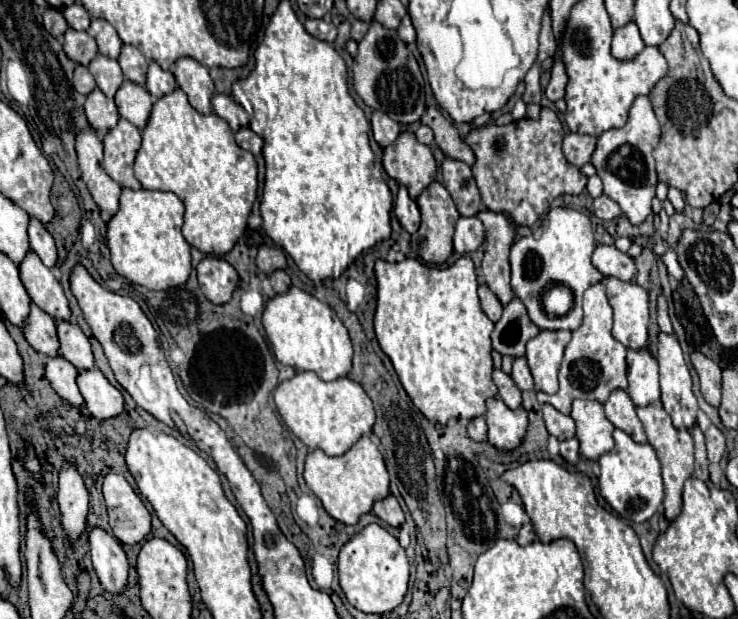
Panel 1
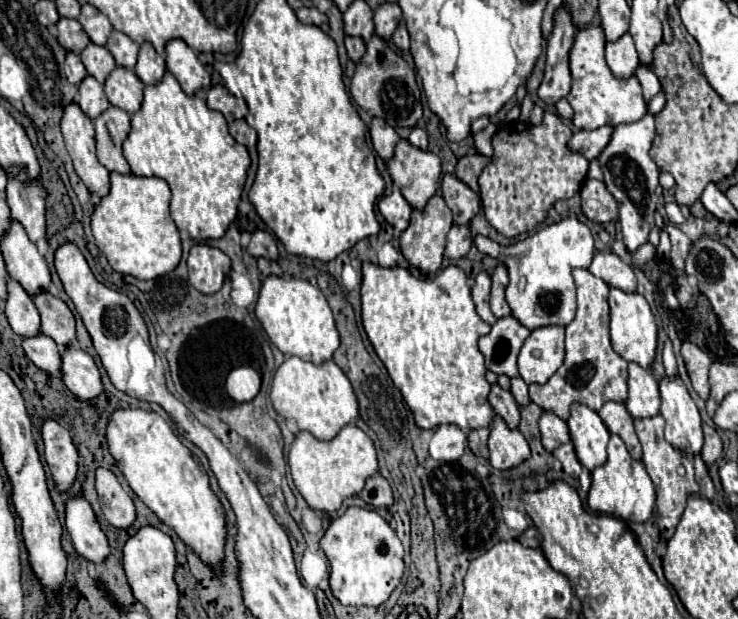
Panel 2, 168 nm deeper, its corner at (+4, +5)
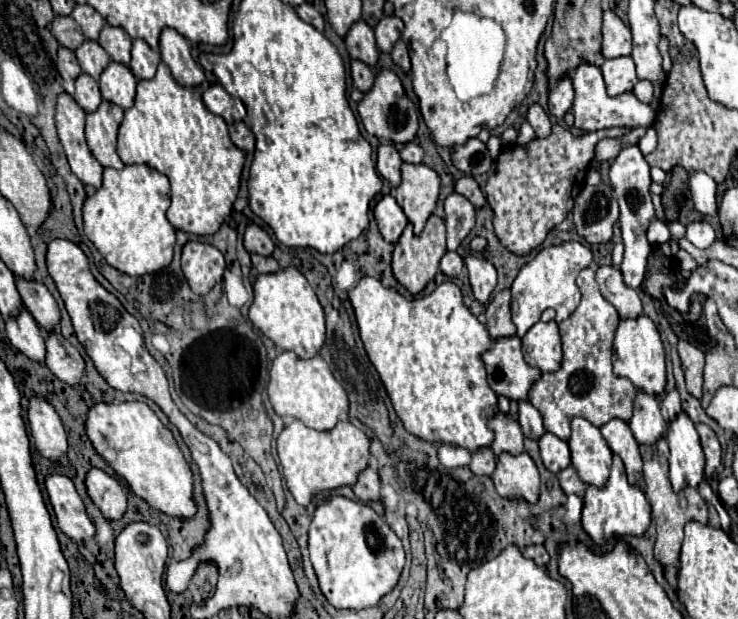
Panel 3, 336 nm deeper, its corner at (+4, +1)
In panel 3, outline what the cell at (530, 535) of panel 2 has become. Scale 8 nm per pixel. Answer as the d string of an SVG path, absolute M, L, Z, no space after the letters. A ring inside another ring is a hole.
M528 545L526 549L522 549L522 555L528 559L534 559L538 565L548 563L548 553L546 553L544 545Z

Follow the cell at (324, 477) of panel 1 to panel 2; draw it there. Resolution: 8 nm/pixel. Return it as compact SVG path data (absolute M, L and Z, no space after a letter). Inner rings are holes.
M344 425L330 441L318 441L308 431L298 431L288 451L288 465L298 493L312 509L338 511L346 497L358 495L366 477L378 471L378 459L372 439L356 425Z

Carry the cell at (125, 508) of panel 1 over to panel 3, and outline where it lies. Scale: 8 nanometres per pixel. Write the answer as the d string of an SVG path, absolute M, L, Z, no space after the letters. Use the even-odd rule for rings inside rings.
M90 469L86 475L88 495L108 521L118 521L126 513L126 493L120 483L100 469Z

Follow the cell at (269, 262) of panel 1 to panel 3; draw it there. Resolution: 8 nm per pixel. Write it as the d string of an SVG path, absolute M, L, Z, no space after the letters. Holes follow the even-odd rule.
M248 225L246 233L244 233L244 247L248 253L258 253L258 255L272 255L274 251L274 243L270 239L270 235L258 227L258 225Z

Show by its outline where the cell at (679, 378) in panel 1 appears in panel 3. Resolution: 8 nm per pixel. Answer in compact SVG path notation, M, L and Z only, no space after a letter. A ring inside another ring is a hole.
M686 411L668 421L666 441L670 447L670 481L674 491L696 487L704 479L704 453L698 431Z

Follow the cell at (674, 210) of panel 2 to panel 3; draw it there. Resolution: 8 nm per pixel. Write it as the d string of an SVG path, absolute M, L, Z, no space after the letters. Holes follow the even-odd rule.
M694 221L686 225L686 239L696 245L698 249L708 249L710 245L716 243L716 233L714 227L706 221Z

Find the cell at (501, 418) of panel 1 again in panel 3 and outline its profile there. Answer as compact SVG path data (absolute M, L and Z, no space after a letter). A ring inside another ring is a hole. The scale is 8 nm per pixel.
M524 451L520 455L500 453L496 459L496 471L492 481L500 495L518 497L530 503L536 503L540 493L540 477L532 457Z

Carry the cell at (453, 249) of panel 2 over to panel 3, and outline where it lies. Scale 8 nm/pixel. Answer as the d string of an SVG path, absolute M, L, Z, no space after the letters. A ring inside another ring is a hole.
M446 251L446 255L440 261L440 271L448 277L458 277L464 267L464 259L458 251Z

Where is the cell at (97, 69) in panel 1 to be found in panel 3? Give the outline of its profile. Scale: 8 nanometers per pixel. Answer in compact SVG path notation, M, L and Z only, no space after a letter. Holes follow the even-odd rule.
M88 39L82 43L82 47L76 49L76 57L82 71L94 77L96 81L100 79L102 71L110 65L110 57L106 55L106 51L96 41L88 41Z

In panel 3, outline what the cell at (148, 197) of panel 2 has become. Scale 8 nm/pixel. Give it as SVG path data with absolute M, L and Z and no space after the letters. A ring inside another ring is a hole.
M126 165L124 169L104 169L104 175L122 175L120 179L104 179L102 187L84 201L84 233L102 253L102 257L118 271L126 275L148 275L156 273L172 263L174 245L176 245L176 229L166 219L166 209L170 207L170 185L166 175L146 167L146 165ZM110 219L118 219L112 223Z

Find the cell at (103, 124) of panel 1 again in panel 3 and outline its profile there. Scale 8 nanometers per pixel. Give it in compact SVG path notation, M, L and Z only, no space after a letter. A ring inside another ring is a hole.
M82 73L76 79L76 93L74 93L74 101L86 111L92 113L100 107L102 103L102 95L100 95L100 87L94 79L90 79L90 75Z

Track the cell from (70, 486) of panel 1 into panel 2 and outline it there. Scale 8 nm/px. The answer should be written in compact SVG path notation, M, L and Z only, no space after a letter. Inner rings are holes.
M46 419L42 425L42 439L44 459L52 471L58 491L70 489L78 471L78 451L72 445L70 431L60 423L54 423L54 419Z

